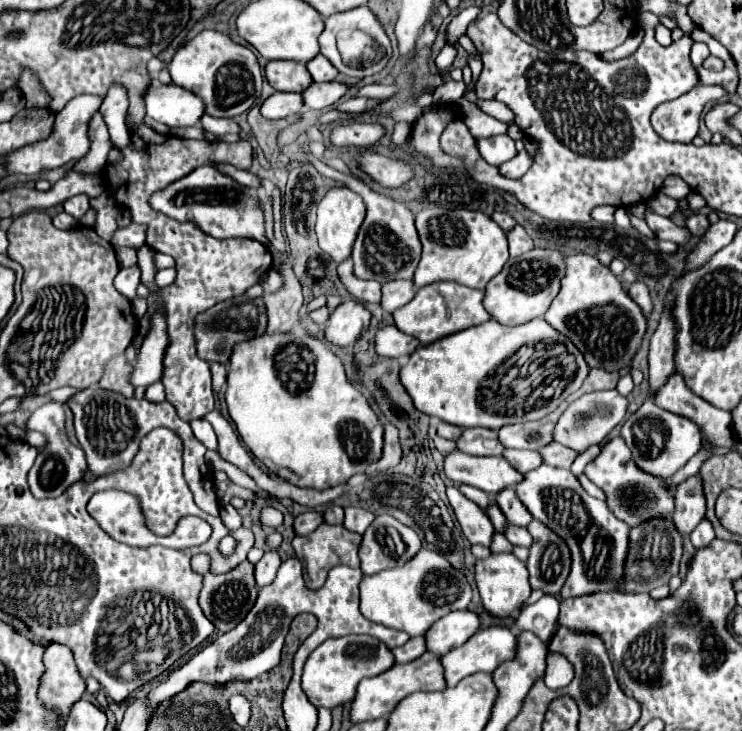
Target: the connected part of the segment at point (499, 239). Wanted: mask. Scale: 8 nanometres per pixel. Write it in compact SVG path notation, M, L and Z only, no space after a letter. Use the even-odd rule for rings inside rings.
M424 209L416 215L416 229L420 235L422 243L421 259L414 273L414 285L420 289L428 283L438 281L455 281L456 283L466 283L468 287L474 289L484 289L486 283L498 275L508 261L508 241L506 233L482 211L468 211L468 209Z

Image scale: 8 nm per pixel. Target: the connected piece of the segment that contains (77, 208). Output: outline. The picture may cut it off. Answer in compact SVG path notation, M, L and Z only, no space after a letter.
M78 195L78 197L72 197L72 199L68 199L68 201L64 201L64 211L68 213L68 215L72 215L76 221L90 209L90 205L88 205L88 197L86 195Z

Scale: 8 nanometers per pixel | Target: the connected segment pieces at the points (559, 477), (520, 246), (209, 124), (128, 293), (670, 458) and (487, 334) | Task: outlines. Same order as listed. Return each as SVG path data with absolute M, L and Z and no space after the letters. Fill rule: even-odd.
M548 465L524 475L524 483L518 483L516 493L532 517L564 537L572 551L572 571L562 587L564 599L596 591L620 591L624 551L628 551L628 525L608 509L606 501L590 497L572 471Z
M516 225L508 233L508 241L510 241L510 257L520 257L520 255L524 255L524 253L534 249L532 239L528 237L528 233L520 225Z
M202 115L200 119L200 125L204 127L204 131L212 133L212 135L240 135L240 125L232 119L216 119L216 117L210 117L210 115Z
M128 267L128 269L120 269L120 273L114 279L114 287L128 299L134 301L136 299L136 289L140 283L140 269L138 267Z
M644 401L644 405L626 419L626 423L622 425L622 437L632 451L634 463L644 473L650 473L658 479L672 477L702 447L702 433L690 419L672 415L672 413L660 409L658 405L654 405L652 401Z
M542 317L518 327L504 327L490 319L476 327L468 327L446 339L438 339L430 345L420 345L400 369L400 381L412 397L420 413L438 417L458 427L488 427L500 429L502 421L524 423L536 421L552 413L566 397L580 389L588 377L590 367L576 345L556 329L552 329Z

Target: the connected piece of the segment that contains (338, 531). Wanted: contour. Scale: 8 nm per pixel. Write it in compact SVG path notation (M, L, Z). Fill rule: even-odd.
M322 523L316 531L312 531L312 533L306 535L306 537L294 537L294 539L292 539L294 553L296 553L296 557L304 563L306 575L308 575L308 579L310 579L310 583L306 583L306 587L308 587L308 589L320 589L320 587L324 585L326 573L328 573L334 565L344 563L344 565L348 565L348 567L360 567L360 561L358 561L360 541L362 541L362 535L350 533L350 531L344 529L342 525L328 525L328 523Z

